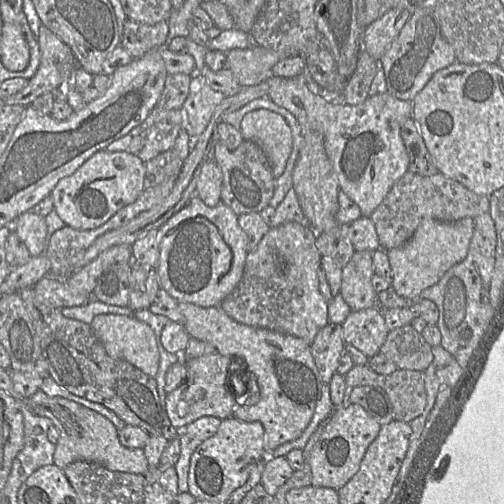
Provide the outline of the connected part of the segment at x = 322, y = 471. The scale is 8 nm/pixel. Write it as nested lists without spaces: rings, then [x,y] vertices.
[[[346,402],[335,407],[323,423],[323,433],[308,455],[311,469],[311,485],[339,490],[359,470],[367,448],[377,437],[381,424],[356,403]]]

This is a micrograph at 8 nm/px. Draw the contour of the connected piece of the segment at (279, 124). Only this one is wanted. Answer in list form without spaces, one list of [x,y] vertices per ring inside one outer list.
[[[257,109],[244,115],[239,130],[244,139],[260,146],[270,162],[273,177],[275,179],[280,177],[292,150],[292,131],[285,119],[268,109]]]

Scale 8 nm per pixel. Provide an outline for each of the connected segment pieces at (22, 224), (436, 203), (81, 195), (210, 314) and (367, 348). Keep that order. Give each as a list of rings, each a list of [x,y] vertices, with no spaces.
[[[26,211],[16,218],[12,229],[26,245],[31,256],[44,253],[49,239],[44,217],[32,211]]]
[[[407,171],[392,186],[370,218],[375,224],[380,248],[388,251],[406,243],[424,219],[455,222],[466,217],[474,219],[488,211],[488,197],[475,194],[456,180],[447,178],[441,173],[422,176]]]
[[[99,150],[89,157],[72,175],[61,179],[53,188],[54,210],[66,226],[78,230],[103,225],[118,210],[133,203],[144,190],[145,163],[124,151]]]
[[[179,302],[178,308],[184,317],[182,323],[190,338],[210,343],[215,351],[233,359],[230,372],[241,375],[244,383],[249,378],[247,370],[255,375],[260,389],[260,400],[251,406],[234,410],[233,417],[245,421],[259,421],[265,429],[265,451],[273,451],[280,445],[299,438],[311,422],[321,398],[323,381],[306,340],[260,327],[239,323],[229,317],[220,306],[200,307],[188,302]]]
[[[379,307],[351,311],[341,326],[344,342],[369,358],[379,353],[390,331]]]

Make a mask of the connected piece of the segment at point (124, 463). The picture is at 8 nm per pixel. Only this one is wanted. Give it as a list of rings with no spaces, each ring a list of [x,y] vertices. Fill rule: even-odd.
[[[50,397],[45,403],[33,405],[32,411],[49,418],[59,435],[53,464],[64,469],[77,460],[98,463],[109,470],[146,475],[149,464],[143,448],[127,448],[119,440],[117,427],[100,413],[63,397]]]

